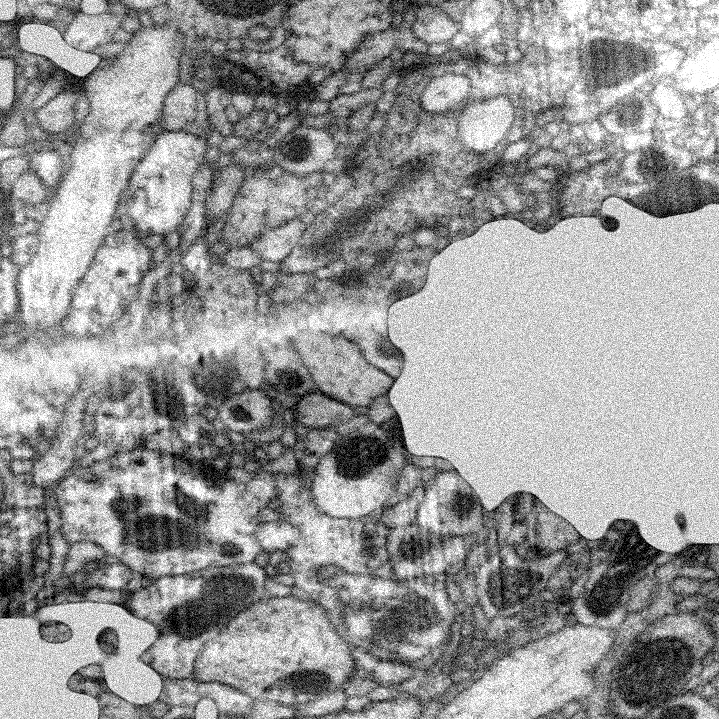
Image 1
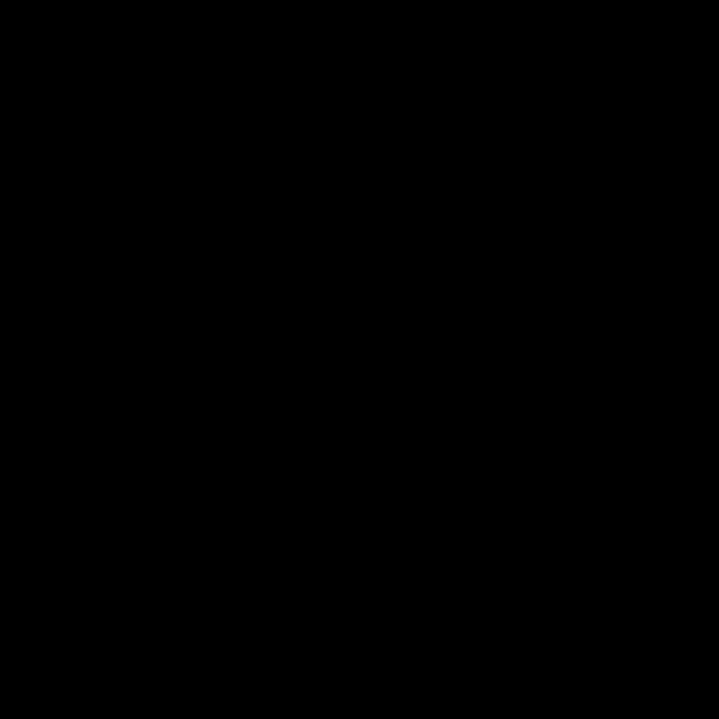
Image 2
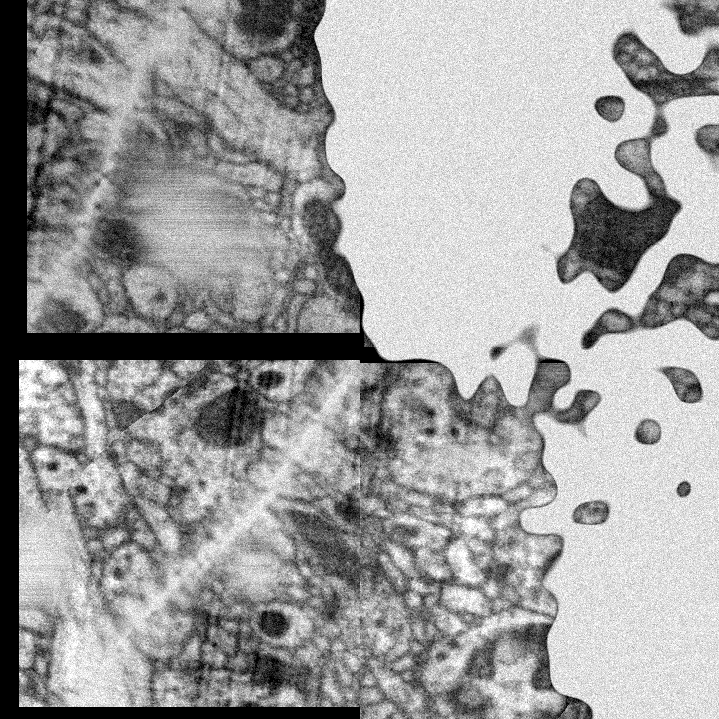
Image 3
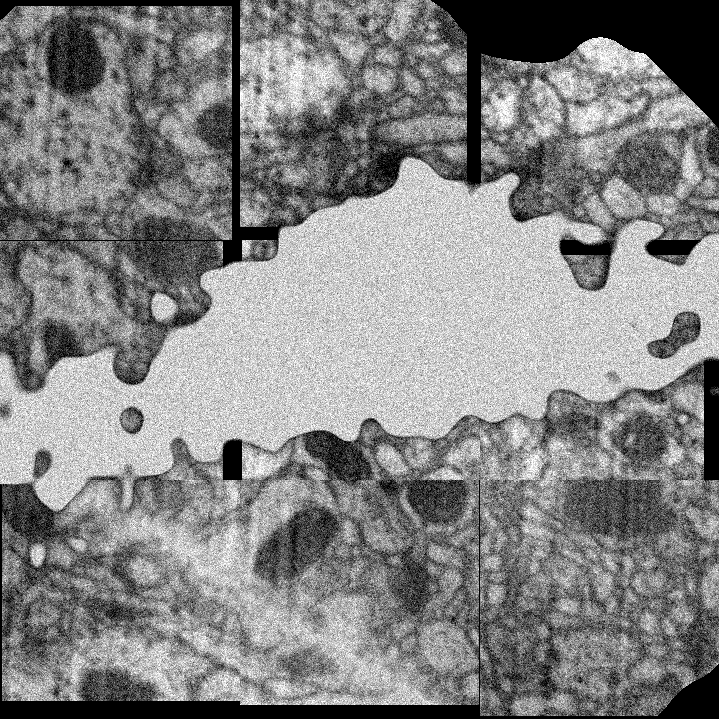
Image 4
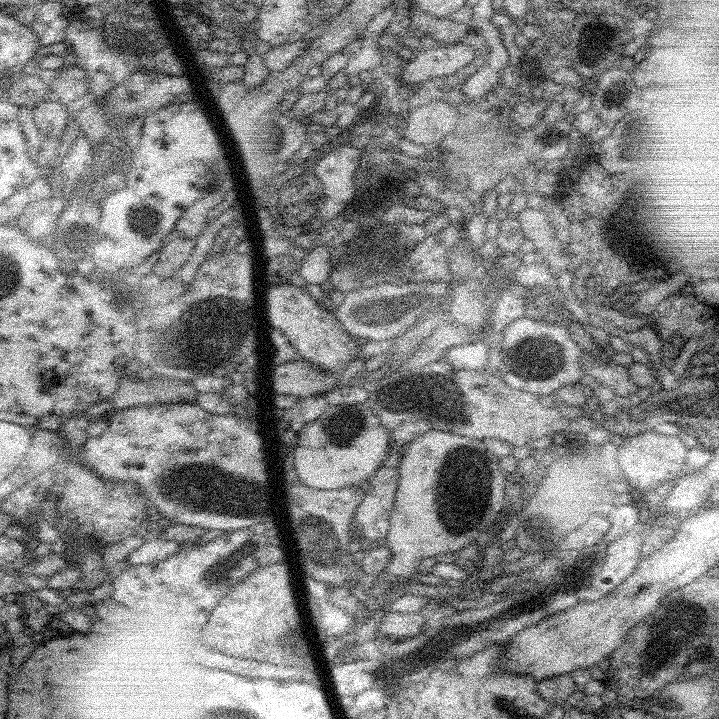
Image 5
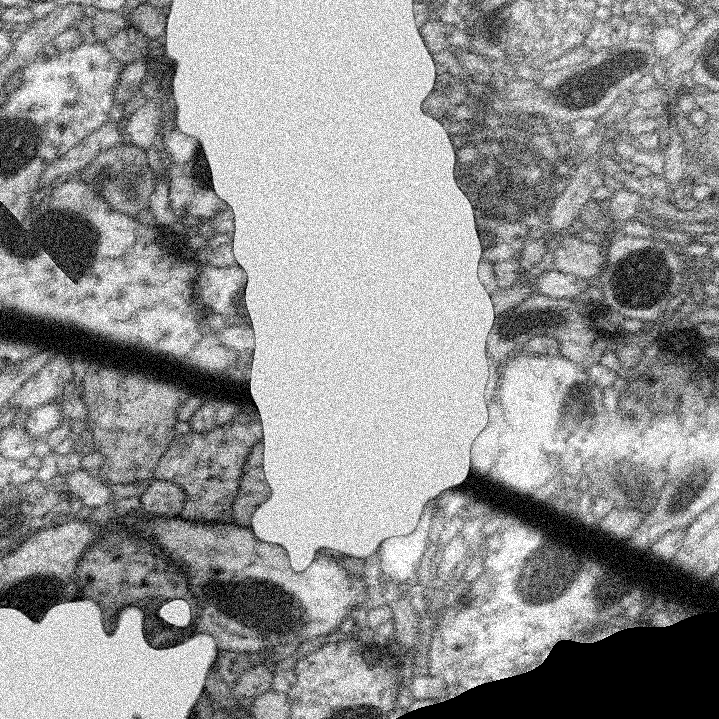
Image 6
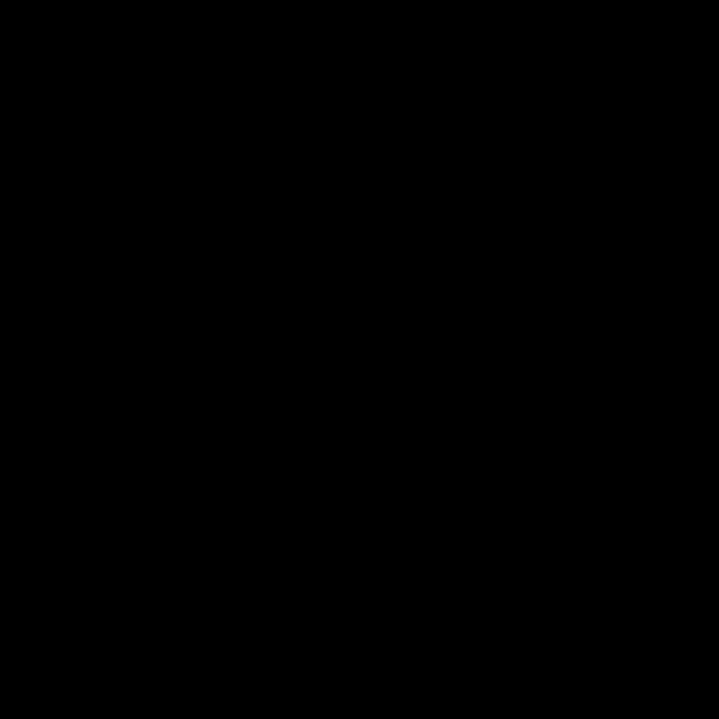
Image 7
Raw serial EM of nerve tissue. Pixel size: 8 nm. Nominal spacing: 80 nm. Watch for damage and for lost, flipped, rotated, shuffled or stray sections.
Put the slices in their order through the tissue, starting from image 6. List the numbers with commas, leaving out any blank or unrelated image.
6, 4, 5, 1, 3

